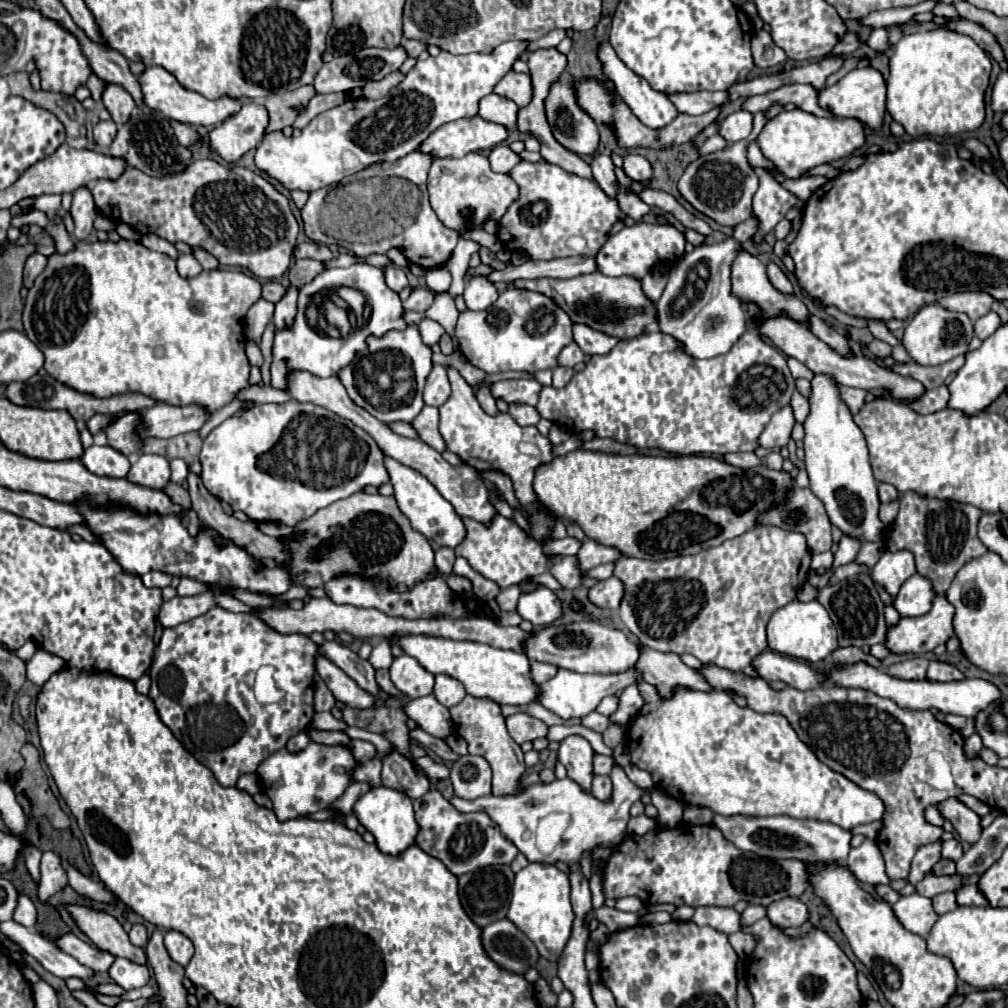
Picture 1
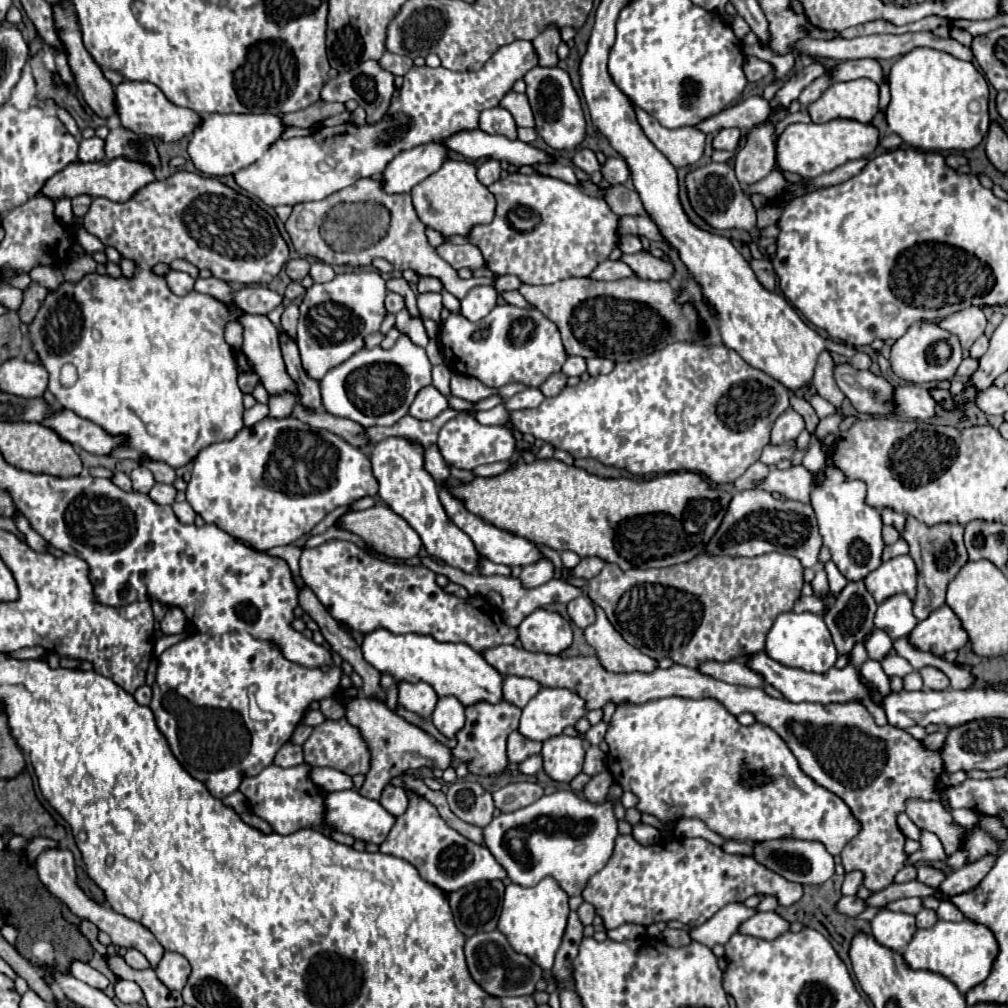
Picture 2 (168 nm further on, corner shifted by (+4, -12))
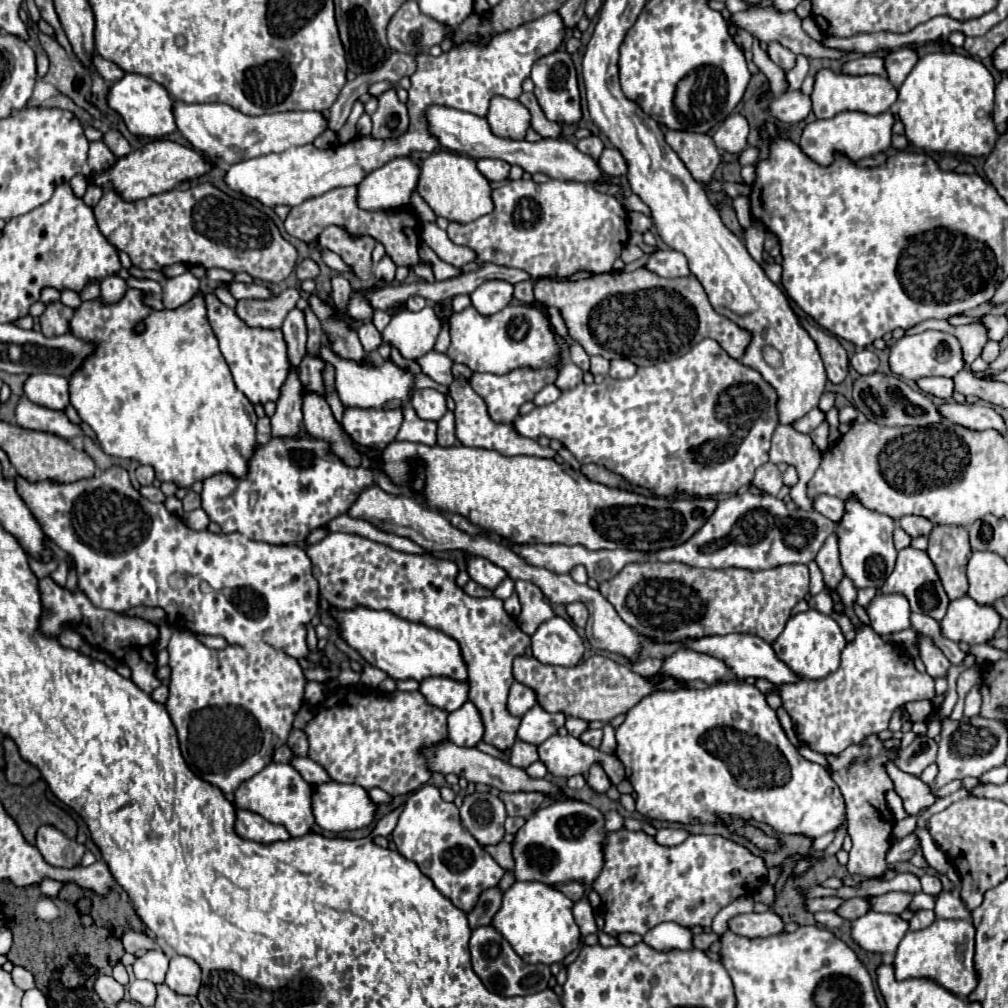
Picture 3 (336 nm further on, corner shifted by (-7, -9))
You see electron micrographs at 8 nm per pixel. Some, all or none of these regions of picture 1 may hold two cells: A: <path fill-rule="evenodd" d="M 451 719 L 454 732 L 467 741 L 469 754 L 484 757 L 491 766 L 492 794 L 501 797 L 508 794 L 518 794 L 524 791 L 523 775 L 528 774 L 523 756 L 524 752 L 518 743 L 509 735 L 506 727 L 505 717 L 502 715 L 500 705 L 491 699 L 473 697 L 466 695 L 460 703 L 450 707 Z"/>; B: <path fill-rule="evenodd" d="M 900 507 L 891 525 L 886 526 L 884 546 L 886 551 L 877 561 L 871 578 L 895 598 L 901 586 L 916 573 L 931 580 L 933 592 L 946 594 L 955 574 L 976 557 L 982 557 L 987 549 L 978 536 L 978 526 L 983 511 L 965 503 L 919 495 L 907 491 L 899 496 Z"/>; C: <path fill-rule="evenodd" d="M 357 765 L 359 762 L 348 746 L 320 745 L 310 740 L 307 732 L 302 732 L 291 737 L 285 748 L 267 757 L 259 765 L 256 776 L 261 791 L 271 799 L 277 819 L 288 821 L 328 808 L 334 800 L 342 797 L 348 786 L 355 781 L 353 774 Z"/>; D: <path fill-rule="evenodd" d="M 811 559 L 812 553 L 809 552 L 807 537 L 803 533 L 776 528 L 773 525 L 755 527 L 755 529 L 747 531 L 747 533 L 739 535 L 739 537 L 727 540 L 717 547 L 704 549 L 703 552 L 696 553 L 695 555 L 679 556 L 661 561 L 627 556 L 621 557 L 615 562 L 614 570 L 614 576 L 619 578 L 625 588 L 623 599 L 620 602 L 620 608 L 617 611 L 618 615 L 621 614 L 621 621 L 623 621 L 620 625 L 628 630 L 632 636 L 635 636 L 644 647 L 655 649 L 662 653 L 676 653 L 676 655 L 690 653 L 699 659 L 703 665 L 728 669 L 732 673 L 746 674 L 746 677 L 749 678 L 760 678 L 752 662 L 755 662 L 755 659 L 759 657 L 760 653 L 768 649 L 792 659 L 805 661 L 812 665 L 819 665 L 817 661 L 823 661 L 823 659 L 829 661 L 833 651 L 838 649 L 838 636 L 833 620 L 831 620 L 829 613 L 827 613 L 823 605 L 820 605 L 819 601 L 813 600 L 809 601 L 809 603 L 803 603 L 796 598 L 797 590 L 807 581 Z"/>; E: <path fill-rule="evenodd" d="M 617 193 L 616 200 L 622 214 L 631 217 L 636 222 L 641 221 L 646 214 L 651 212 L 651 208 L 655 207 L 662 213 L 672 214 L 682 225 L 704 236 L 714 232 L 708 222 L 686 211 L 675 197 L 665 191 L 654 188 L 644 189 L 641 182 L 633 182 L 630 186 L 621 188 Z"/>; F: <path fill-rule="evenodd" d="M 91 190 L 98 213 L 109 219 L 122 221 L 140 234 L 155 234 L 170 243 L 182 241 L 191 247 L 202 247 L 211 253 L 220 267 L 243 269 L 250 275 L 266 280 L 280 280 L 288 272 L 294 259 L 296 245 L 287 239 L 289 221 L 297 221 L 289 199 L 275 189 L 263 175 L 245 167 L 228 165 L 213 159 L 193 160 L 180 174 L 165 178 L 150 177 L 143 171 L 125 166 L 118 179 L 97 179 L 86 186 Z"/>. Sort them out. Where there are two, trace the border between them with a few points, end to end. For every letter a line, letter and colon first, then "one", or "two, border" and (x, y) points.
A: one
B: two, border (886, 551), (908, 550), (913, 556), (916, 572)
C: two, border (310, 740), (301, 750), (296, 752), (290, 752), (284, 748)
D: two, border (795, 597), (781, 606), (768, 619), (765, 634), (769, 648)
E: two, border (623, 188), (635, 193), (651, 207)
F: one

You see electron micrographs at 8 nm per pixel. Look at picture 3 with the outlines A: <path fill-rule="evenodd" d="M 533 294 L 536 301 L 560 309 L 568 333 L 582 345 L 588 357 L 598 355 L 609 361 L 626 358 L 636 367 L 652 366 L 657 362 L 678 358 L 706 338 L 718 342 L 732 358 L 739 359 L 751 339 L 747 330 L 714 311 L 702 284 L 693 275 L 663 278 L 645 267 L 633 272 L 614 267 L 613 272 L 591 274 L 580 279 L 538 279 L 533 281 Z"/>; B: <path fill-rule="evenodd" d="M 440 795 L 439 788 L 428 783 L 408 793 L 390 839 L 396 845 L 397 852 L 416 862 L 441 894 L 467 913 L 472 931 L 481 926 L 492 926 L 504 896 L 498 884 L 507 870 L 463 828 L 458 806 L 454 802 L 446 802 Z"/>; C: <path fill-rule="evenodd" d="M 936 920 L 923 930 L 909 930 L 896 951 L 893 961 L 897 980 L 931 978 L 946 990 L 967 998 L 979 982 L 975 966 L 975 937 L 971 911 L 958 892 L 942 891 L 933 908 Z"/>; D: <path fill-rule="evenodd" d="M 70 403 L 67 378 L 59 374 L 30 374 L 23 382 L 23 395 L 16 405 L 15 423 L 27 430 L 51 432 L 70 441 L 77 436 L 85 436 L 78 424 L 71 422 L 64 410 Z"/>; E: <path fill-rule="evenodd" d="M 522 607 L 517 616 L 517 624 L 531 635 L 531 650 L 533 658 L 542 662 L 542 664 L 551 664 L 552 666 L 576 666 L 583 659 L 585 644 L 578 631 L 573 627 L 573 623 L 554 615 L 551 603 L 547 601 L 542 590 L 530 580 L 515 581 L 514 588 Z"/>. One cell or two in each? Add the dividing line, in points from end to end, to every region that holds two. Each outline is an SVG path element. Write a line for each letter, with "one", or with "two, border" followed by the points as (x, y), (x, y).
A: one
B: two, border (497, 885), (488, 886), (475, 899), (474, 905), (466, 912)
C: two, border (936, 919), (953, 918), (970, 919)
D: two, border (23, 394), (34, 402), (63, 411)
E: two, border (554, 615), (547, 618), (530, 634)

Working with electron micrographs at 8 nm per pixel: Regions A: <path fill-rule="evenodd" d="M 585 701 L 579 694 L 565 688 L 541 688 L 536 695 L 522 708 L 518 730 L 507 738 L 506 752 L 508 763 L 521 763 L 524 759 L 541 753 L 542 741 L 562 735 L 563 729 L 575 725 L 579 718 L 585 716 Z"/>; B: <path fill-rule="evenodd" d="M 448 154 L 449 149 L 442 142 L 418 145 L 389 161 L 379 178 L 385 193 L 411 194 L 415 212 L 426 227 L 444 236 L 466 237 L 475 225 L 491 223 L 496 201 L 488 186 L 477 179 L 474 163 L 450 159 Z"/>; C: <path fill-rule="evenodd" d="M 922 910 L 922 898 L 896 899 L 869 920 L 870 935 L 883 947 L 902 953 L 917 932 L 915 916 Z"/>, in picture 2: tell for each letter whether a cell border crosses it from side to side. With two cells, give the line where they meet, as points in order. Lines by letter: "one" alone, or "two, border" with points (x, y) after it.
A: two, border (518, 729), (525, 737), (541, 742)
B: two, border (448, 158), (436, 170), (423, 178), (410, 193)
C: two, border (885, 908), (906, 912), (914, 916)

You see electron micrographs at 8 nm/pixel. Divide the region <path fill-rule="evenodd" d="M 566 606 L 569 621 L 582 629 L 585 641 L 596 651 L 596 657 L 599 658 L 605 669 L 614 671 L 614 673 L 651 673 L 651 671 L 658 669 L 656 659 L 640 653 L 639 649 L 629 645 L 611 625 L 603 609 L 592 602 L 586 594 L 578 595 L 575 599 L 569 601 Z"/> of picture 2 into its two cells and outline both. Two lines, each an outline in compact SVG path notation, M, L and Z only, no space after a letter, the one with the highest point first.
M586 594L578 595L575 599L569 601L566 606L569 621L580 627L580 629L585 629L595 622L594 606L592 606L592 600Z
M592 602L595 610L595 622L583 631L583 637L596 651L596 657L609 671L614 673L651 673L658 669L656 659L640 653L639 649L629 645L615 627L611 625L605 612Z

